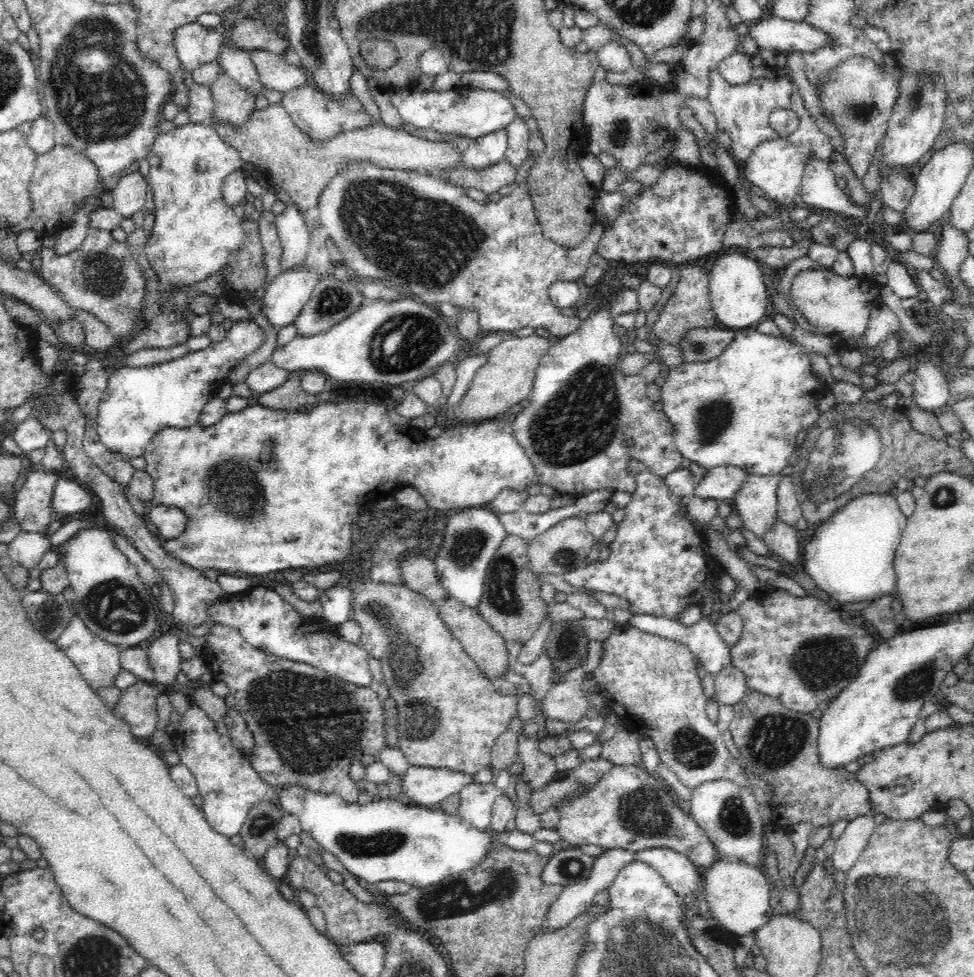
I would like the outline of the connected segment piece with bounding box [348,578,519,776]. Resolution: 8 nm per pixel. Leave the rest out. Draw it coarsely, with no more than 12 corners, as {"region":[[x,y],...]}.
{"region":[[350,582],[410,766],[478,775],[518,718],[405,585]]}

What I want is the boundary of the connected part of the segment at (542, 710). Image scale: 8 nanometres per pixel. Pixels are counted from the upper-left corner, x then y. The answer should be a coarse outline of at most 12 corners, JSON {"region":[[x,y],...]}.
{"region":[[590,640],[584,662],[555,682],[534,707],[575,725],[590,708],[610,705],[601,689],[584,693],[601,661],[603,641]]}

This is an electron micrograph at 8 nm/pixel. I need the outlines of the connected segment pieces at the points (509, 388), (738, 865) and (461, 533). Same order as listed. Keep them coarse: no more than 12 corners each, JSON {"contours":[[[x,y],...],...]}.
{"contours":[[[551,337],[500,342],[451,413],[477,424],[529,398]],[[724,859],[702,872],[712,917],[733,937],[772,918],[764,870]],[[459,509],[432,560],[450,597],[477,608],[508,535],[497,513]]]}

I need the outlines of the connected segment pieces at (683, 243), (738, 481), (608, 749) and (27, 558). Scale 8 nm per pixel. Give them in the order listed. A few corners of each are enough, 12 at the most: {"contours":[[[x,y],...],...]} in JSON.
{"contours":[[[670,168],[596,252],[681,267],[720,250],[733,192]],[[714,466],[694,494],[728,501],[748,474],[737,466]],[[622,729],[602,744],[614,765],[639,765],[639,733]],[[22,531],[8,545],[16,565],[30,570],[50,551],[46,535]]]}

